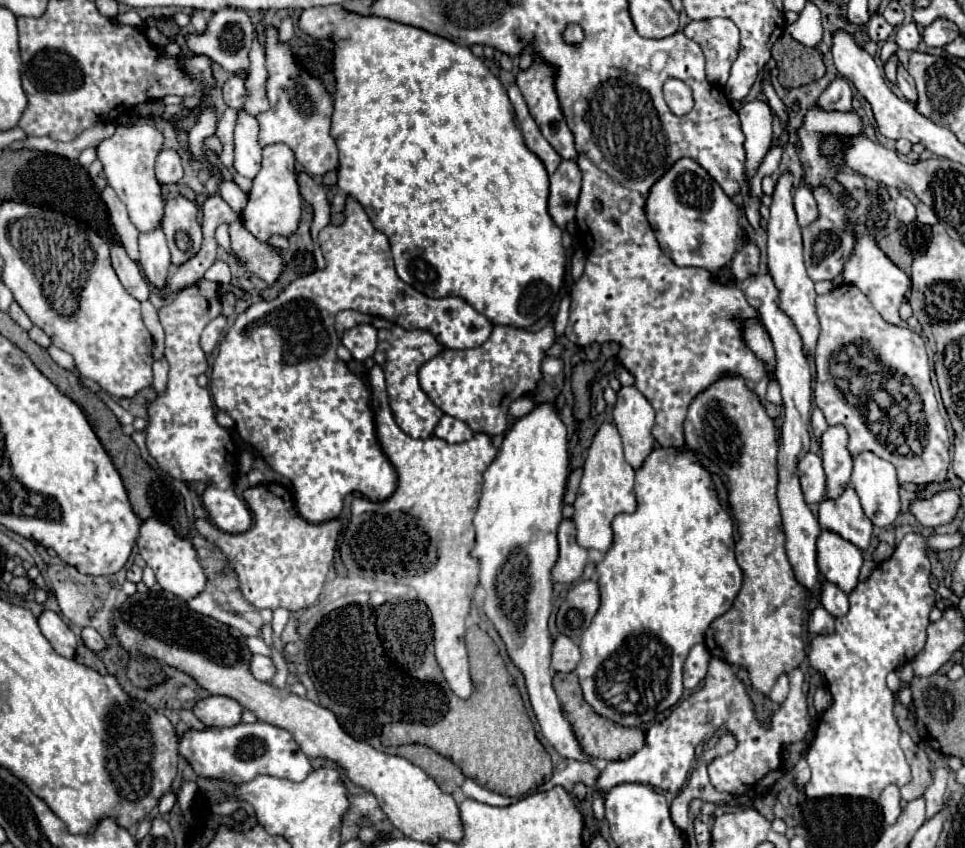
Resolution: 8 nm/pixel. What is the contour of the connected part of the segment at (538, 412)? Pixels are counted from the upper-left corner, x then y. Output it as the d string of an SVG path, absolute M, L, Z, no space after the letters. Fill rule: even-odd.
M545 401L535 405L533 411L529 411L523 417L517 417L509 429L503 435L503 445L497 451L497 457L493 463L485 469L483 477L483 493L479 499L479 509L473 519L477 539L475 547L471 551L473 557L481 561L481 573L479 583L485 587L485 615L491 619L495 629L499 631L501 639L507 645L507 653L511 661L523 671L529 699L533 713L541 725L541 733L547 737L547 741L563 755L575 761L593 761L589 755L583 753L583 747L579 745L571 723L565 719L561 705L557 701L555 689L551 685L551 637L547 629L547 619L551 613L551 595L553 595L553 581L551 581L551 567L557 561L559 549L557 549L557 527L561 521L561 509L563 509L563 495L565 495L565 483L569 475L569 451L567 451L567 429L565 423L559 419L555 405Z

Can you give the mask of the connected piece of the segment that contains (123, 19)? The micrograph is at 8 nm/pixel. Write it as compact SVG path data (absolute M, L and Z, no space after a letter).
M127 11L127 13L123 13L123 15L117 15L117 23L123 23L123 25L133 25L133 27L139 27L139 29L143 29L145 27L145 21L137 15L137 11Z

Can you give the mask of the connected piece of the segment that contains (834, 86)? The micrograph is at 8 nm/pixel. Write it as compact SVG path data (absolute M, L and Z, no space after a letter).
M835 79L817 99L817 105L821 105L827 111L849 111L851 109L851 97L853 89L847 79Z

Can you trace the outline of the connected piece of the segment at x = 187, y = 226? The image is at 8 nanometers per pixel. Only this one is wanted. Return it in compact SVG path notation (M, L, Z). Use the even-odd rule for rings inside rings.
M177 195L165 203L165 215L161 227L171 251L171 263L183 265L195 257L201 249L201 225L197 221L197 207L183 195Z

